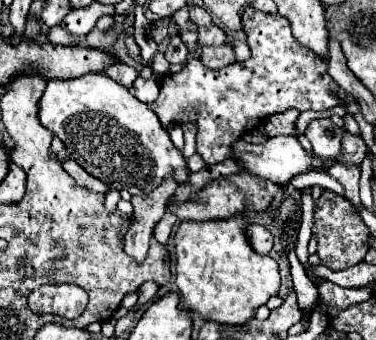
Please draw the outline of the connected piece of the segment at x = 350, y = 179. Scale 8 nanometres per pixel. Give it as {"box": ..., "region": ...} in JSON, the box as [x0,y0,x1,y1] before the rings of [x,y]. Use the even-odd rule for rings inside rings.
{"box":[328,163,360,209],"region":[[[334,163],[328,169],[328,175],[334,177],[336,181],[340,181],[340,185],[344,187],[344,191],[354,191],[354,207],[360,209],[360,197],[358,197],[358,179],[360,179],[360,167],[356,165],[344,165],[344,163]]]}

